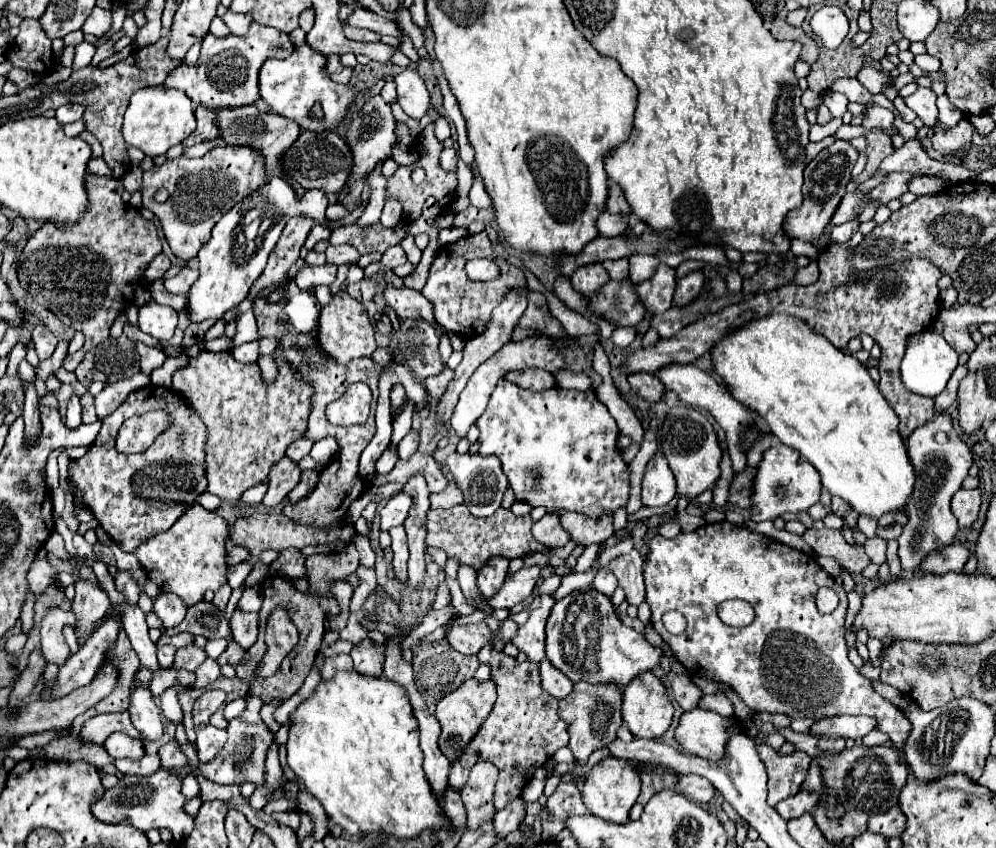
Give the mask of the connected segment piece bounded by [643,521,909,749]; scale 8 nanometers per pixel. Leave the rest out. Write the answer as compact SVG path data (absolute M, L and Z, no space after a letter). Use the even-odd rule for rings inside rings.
M729 521L703 525L693 533L681 533L677 539L655 535L649 541L649 547L651 553L649 561L643 565L643 575L647 585L647 601L653 611L651 625L665 639L665 643L673 647L673 655L685 669L689 669L691 675L727 683L739 693L753 713L783 713L791 719L871 715L877 719L877 729L887 733L895 747L903 749L909 733L907 717L901 709L875 693L871 681L863 677L849 661L845 643L847 595L845 589L831 575L827 575L821 565L817 565L815 557ZM821 587L831 587L839 595L839 607L829 615L821 615L815 607L815 595ZM727 599L743 599L753 605L755 621L741 629L725 625L717 617L717 605ZM667 611L681 611L685 615L687 629L683 635L667 633L661 623L661 617Z

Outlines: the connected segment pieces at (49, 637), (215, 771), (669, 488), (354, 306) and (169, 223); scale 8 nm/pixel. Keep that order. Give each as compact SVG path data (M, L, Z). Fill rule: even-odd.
M51 607L47 611L47 615L43 617L43 621L41 621L41 649L43 649L47 663L55 663L55 665L63 667L67 663L67 659L71 657L61 629L63 629L63 625L67 625L73 619L75 619L73 613L65 613L57 607Z
M249 695L247 699L247 707L245 711L235 717L229 727L227 727L227 733L229 733L229 741L227 745L217 753L217 757L209 763L199 763L199 773L213 781L213 783L219 783L219 785L231 785L231 783L245 783L245 781L251 781L255 785L261 785L263 783L263 775L265 775L265 755L269 751L269 745L273 743L273 733L265 727L265 723L261 721L259 717L259 711L263 707L261 699Z
M657 451L647 463L643 475L643 505L645 507L663 507L675 497L675 477L669 471L667 459Z
M339 291L331 303L323 305L319 313L317 345L321 351L333 357L339 365L349 363L355 357L369 357L377 349L377 343L375 343L375 329L369 321L369 315L363 303L353 299L347 291Z
M223 145L215 147L201 159L177 157L173 161L165 161L161 167L153 167L143 171L143 207L153 211L153 215L161 221L163 235L175 257L189 261L197 257L199 249L209 241L211 229L233 205L249 197L253 191L263 187L269 181L265 171L265 157L261 151L253 147L233 147ZM165 187L169 191L169 199L165 203L155 201L155 191Z

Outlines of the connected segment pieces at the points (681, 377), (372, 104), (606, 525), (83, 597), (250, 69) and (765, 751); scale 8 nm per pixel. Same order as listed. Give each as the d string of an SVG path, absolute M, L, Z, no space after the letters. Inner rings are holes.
M671 363L661 367L659 371L653 373L667 389L675 391L683 403L693 405L693 407L703 407L707 409L715 421L725 429L727 433L727 443L729 443L729 455L731 455L731 463L733 463L733 473L741 473L745 469L745 461L747 457L741 455L741 447L737 447L737 439L739 433L745 431L745 427L749 427L749 423L755 423L753 419L753 411L743 407L741 403L737 403L733 397L729 397L729 389L725 385L719 385L713 377L709 377L707 373L703 373L701 369L697 369L695 365L679 365L679 363Z
M381 95L367 99L365 105L361 107L361 111L351 119L349 129L345 133L345 143L349 145L349 149L353 153L353 167L351 167L349 183L367 177L375 169L377 163L381 163L393 155L393 147L399 143L395 129L397 129L397 121L391 113L391 107L381 99Z
M559 511L561 525L571 533L571 539L579 545L591 545L591 543L603 543L613 535L613 517L611 513L605 513L597 519L591 519L587 515L575 513L575 511Z
M89 581L75 583L75 599L73 599L73 613L77 615L77 633L91 635L93 623L101 619L109 609L109 599L105 599L105 591Z
M251 23L247 35L227 35L215 37L207 35L203 39L201 57L197 67L181 65L169 79L165 81L167 87L181 89L187 97L195 103L203 103L211 109L235 109L243 105L255 105L259 95L259 69L267 59L285 59L293 53L293 43L289 41L287 33L281 33L273 27L265 27L259 23Z
M759 745L757 753L765 763L769 775L767 803L775 807L779 801L797 795L811 765L811 757L803 751L795 751L793 755L779 755L767 745Z

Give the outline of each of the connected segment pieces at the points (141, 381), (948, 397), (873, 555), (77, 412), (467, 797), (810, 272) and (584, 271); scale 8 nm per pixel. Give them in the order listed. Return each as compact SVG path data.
M137 373L129 379L117 381L117 383L109 383L97 397L95 397L95 409L97 409L97 419L105 419L107 415L111 415L127 397L131 391L137 391L145 385L151 383L151 377L145 373Z
M959 365L959 367L955 369L955 373L951 375L951 379L949 379L949 383L947 383L945 391L943 391L941 395L937 395L937 397L935 397L935 413L943 413L943 411L947 411L947 407L955 401L959 381L961 381L965 375L967 375L967 367L965 367L965 365Z
M871 537L871 539L865 541L863 547L865 547L871 563L875 563L875 565L883 565L885 563L885 547L887 547L887 541L883 541L879 537Z
M73 395L71 401L69 401L69 407L65 415L65 425L69 429L75 429L82 423L82 407L79 405L79 399Z
M477 763L463 785L461 799L467 809L467 829L475 831L481 823L489 821L495 813L493 787L497 781L497 767L493 763Z
M809 261L807 267L801 267L795 277L793 277L793 285L811 285L817 281L817 275L819 275L819 269L817 269L817 263L815 261Z
M583 265L575 269L575 273L571 275L573 287L585 295L599 291L599 287L605 285L607 281L609 281L609 275L601 265Z

